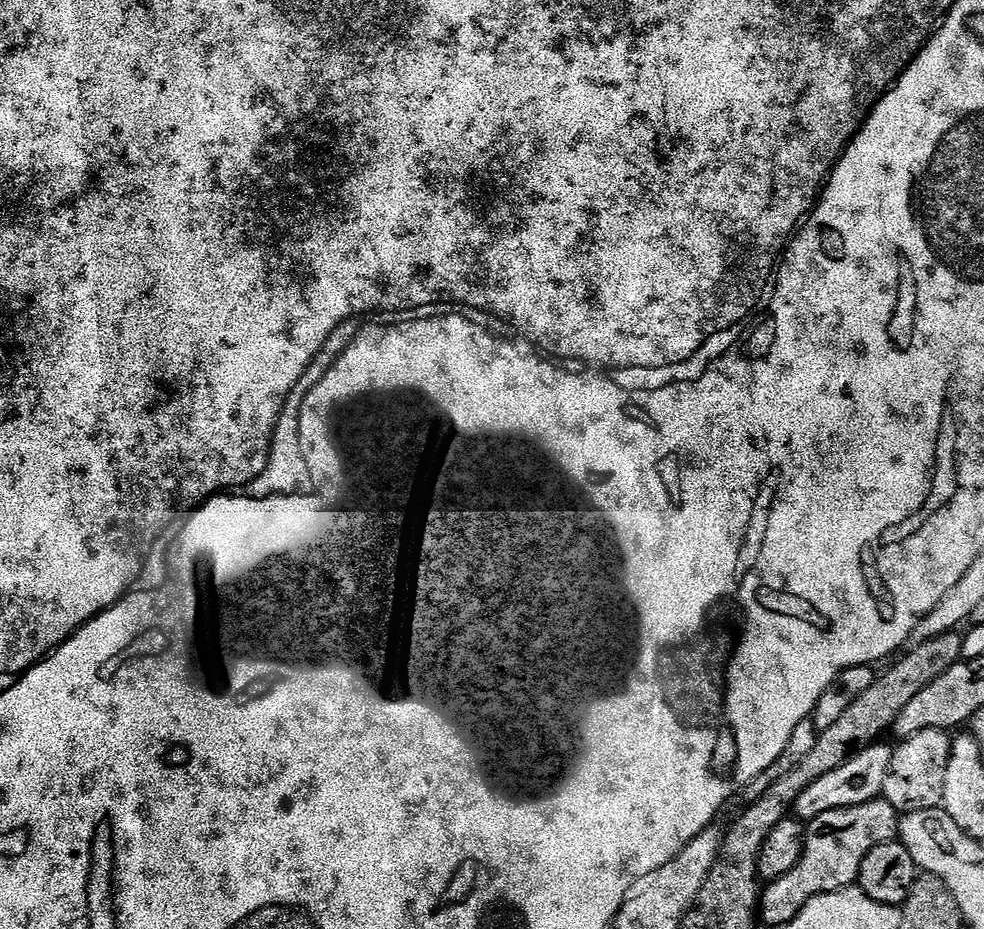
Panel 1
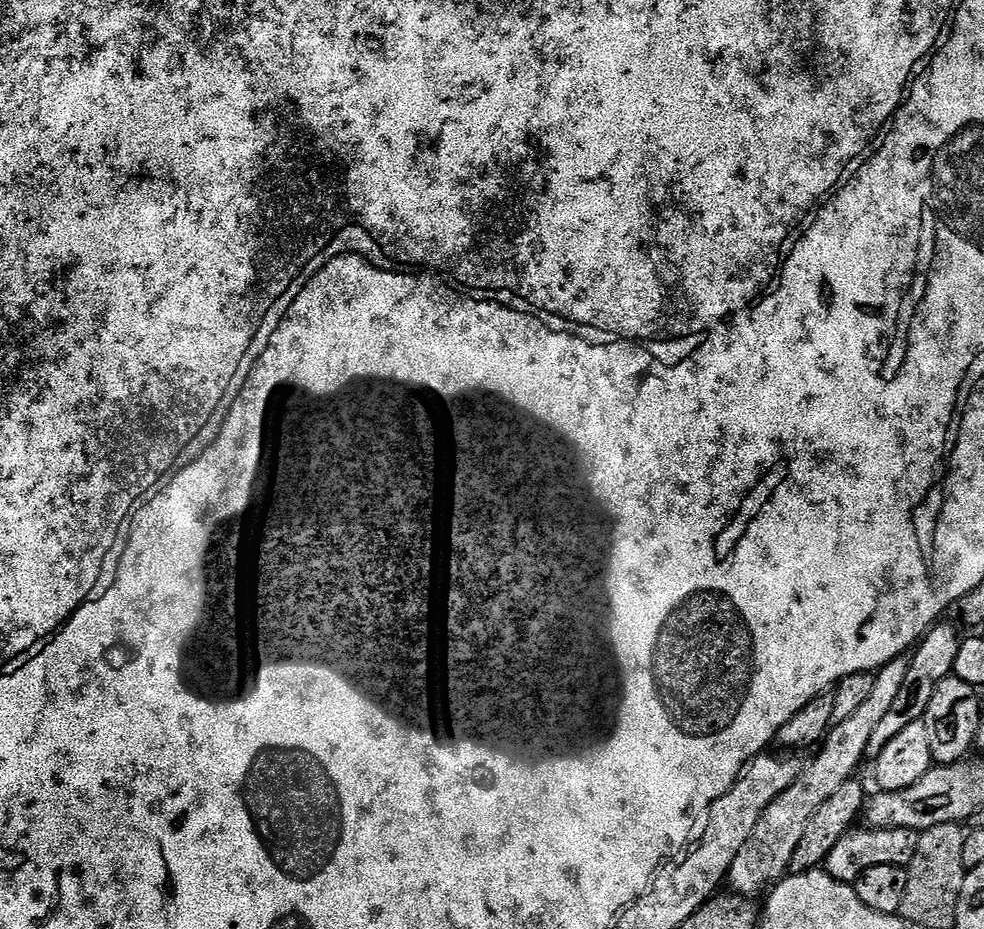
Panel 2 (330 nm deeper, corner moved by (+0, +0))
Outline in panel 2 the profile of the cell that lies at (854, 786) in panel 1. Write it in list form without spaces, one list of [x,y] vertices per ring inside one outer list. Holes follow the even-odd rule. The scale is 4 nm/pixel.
[[[944,623],[933,624],[915,645],[910,656],[906,682],[902,682],[902,690],[898,690],[898,698],[894,698],[894,706],[890,706],[886,718],[882,718],[882,722],[878,722],[878,730],[874,730],[874,734],[870,738],[870,749],[883,748],[886,741],[894,738],[894,734],[900,733],[905,726],[910,726],[910,722],[924,719],[926,710],[930,706],[930,698],[934,698],[934,690],[940,685],[940,681],[953,675],[952,667],[954,658],[958,658],[962,633],[954,625]]]

